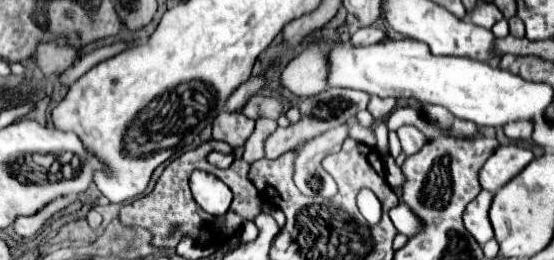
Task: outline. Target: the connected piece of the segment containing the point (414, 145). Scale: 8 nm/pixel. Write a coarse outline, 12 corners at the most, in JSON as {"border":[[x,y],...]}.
{"border":[[415,127],[397,131],[402,150],[417,153],[429,139]]}

